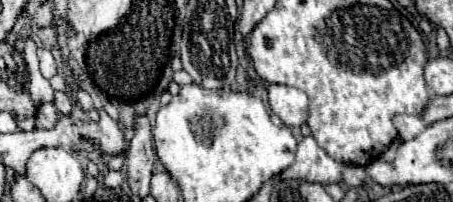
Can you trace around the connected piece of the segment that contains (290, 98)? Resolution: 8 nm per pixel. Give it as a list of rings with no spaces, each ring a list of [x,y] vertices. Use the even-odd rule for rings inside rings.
[[[270,83],[268,85],[268,105],[274,115],[278,115],[286,125],[300,127],[306,123],[308,97],[304,91],[288,85]]]

